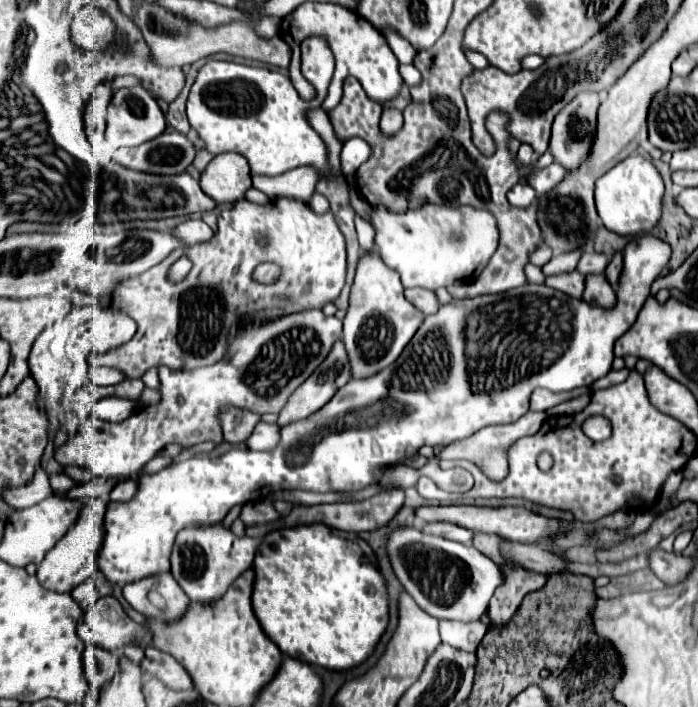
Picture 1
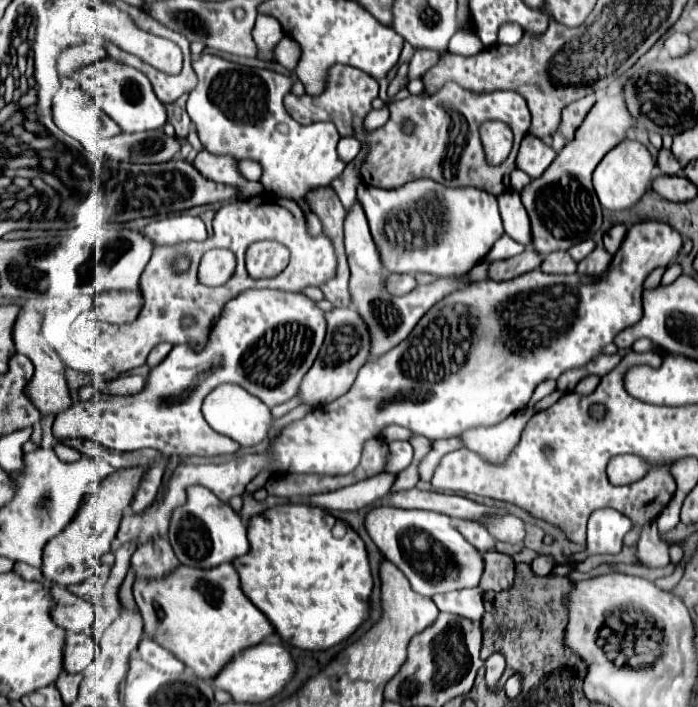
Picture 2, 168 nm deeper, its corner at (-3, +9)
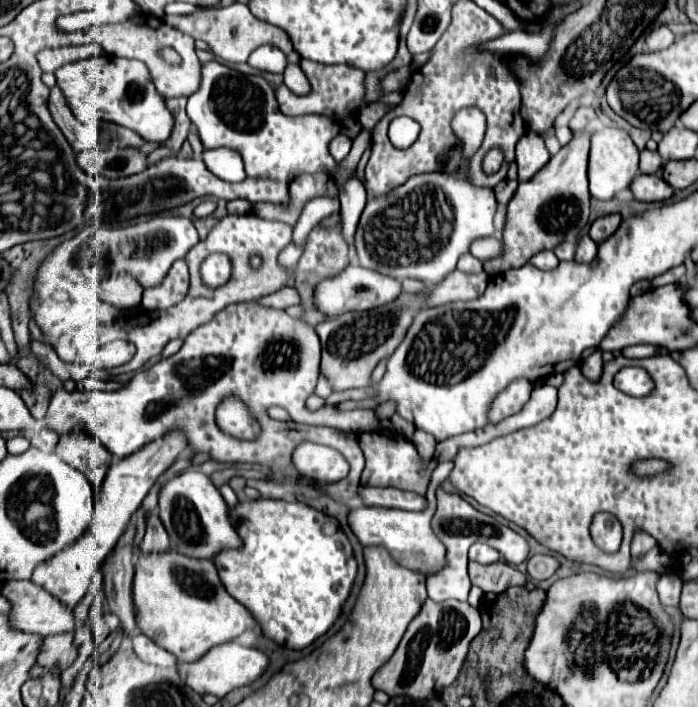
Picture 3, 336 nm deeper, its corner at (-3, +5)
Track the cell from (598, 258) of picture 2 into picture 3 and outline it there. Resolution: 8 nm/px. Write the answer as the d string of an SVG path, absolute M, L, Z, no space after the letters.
M585 235L585 239L581 239L577 243L577 255L575 261L577 263L591 263L597 255L597 243L593 243L593 239L589 235Z

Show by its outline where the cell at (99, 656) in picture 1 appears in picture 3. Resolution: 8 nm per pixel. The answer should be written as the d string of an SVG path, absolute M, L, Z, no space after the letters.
M59 633L59 635L49 635L41 643L41 651L37 655L37 665L49 667L57 665L61 669L67 669L77 657L77 649L73 649L73 633Z

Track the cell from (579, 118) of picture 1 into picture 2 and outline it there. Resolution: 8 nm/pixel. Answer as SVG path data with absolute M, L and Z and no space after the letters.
M591 93L591 95L585 95L585 97L573 101L571 105L567 105L567 107L563 109L559 131L563 133L563 137L565 137L567 141L573 139L575 131L577 131L579 125L583 123L583 119L585 119L585 115L589 113L589 109L593 107L593 103L595 103L595 95Z

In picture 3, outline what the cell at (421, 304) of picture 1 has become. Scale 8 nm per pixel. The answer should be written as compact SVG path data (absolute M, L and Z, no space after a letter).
M349 265L339 275L333 275L317 283L313 291L313 301L315 301L315 309L323 313L325 319L335 319L337 315L343 315L345 311L365 311L365 309L381 307L393 301L399 293L401 293L401 283L397 279L359 267L359 265Z

